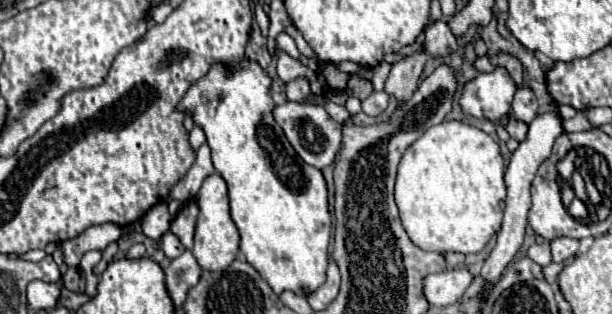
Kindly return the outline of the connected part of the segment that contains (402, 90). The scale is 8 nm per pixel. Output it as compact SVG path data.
M419 48L411 56L403 58L397 64L393 64L391 74L389 74L387 82L385 82L385 92L397 98L397 108L405 106L405 102L417 90L419 76L423 72L423 62L425 60L427 60L427 54Z

